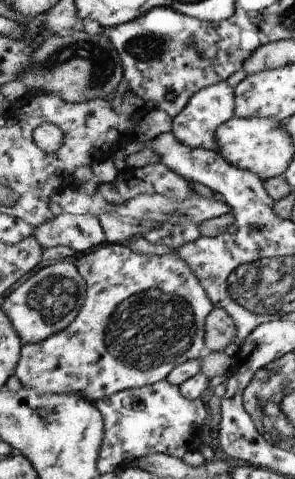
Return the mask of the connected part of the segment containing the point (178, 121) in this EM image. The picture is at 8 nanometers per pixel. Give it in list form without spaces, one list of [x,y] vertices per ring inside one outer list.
[[[226,81],[203,88],[191,96],[190,102],[173,118],[172,134],[184,144],[192,148],[207,148],[217,152],[218,141],[215,140],[216,130],[234,116],[235,92]]]

